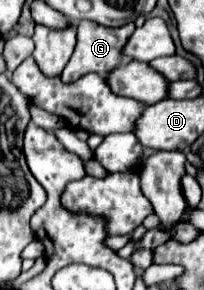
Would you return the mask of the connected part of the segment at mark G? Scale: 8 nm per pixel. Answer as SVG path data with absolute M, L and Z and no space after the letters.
M81 20L79 26L77 26L77 46L75 46L75 52L71 56L71 60L67 62L61 78L65 82L73 82L77 80L79 76L83 74L89 74L89 72L95 72L95 74L109 74L111 68L119 66L119 64L127 64L131 58L123 56L121 50L127 42L127 38L133 34L135 30L135 24L125 24L121 28L91 28L91 20Z

